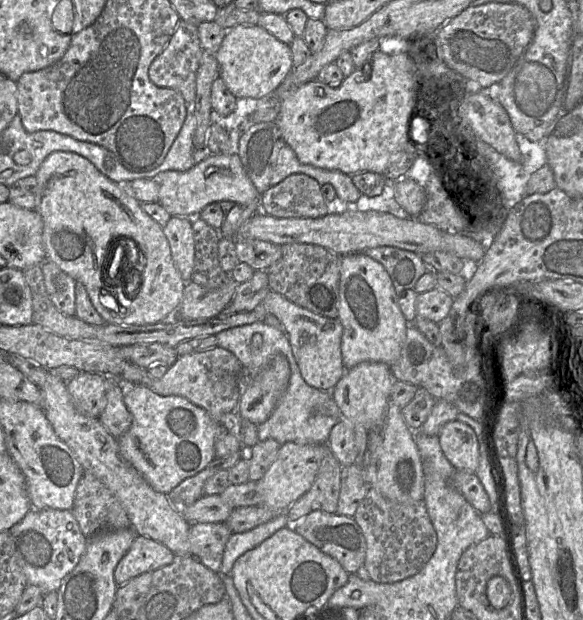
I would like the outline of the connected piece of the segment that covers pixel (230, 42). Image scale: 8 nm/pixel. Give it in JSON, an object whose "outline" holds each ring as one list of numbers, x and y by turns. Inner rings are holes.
{"outline":[[238,25,226,30,224,40,215,54,219,76,236,98,261,99,272,94,293,68,290,45,284,44,258,25]]}

